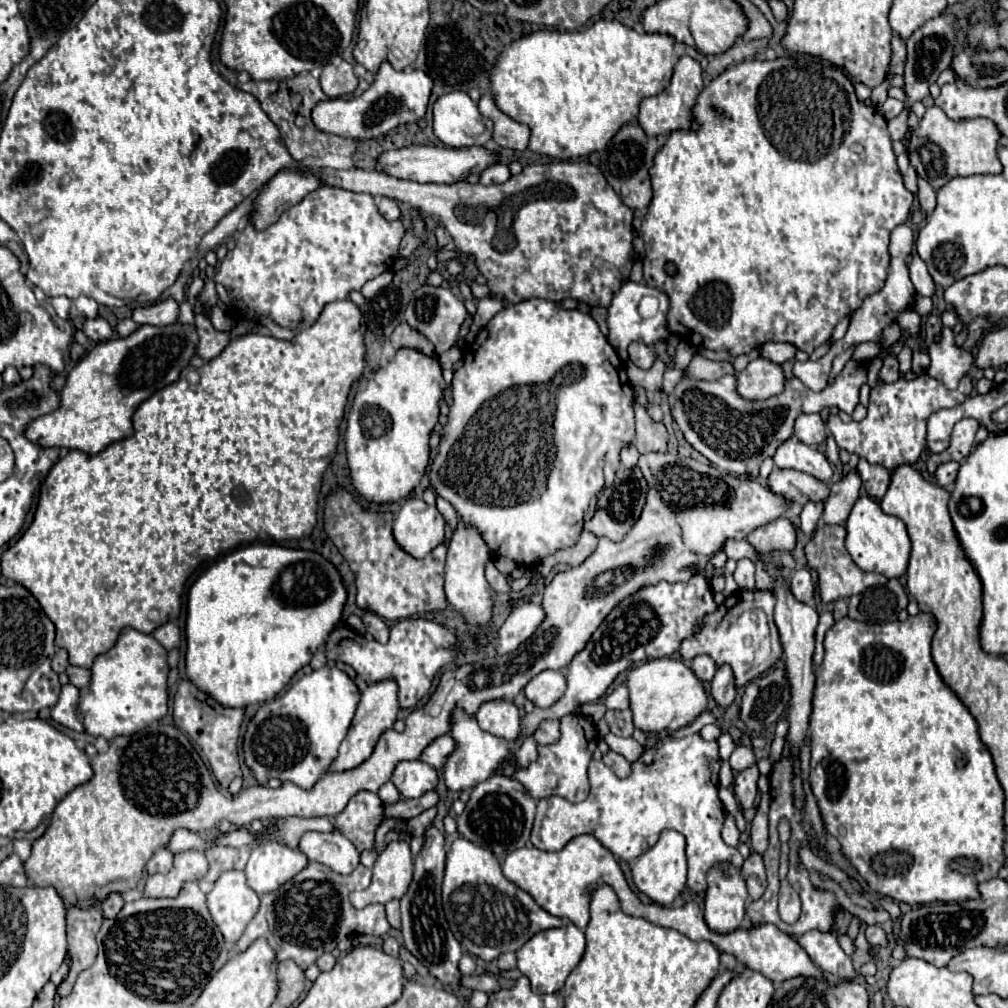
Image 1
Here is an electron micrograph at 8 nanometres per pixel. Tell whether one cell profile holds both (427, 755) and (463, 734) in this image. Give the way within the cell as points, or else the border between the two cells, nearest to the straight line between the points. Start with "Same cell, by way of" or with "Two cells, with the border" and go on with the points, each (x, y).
Two cells, with the border (443, 769), (444, 764), (446, 763), (446, 758), (448, 758), (448, 756), (454, 751), (455, 748), (454, 739), (449, 734)

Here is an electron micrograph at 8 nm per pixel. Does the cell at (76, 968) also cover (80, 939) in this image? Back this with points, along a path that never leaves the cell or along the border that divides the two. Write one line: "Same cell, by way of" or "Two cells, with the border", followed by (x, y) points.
Same cell, by way of (76, 954)

